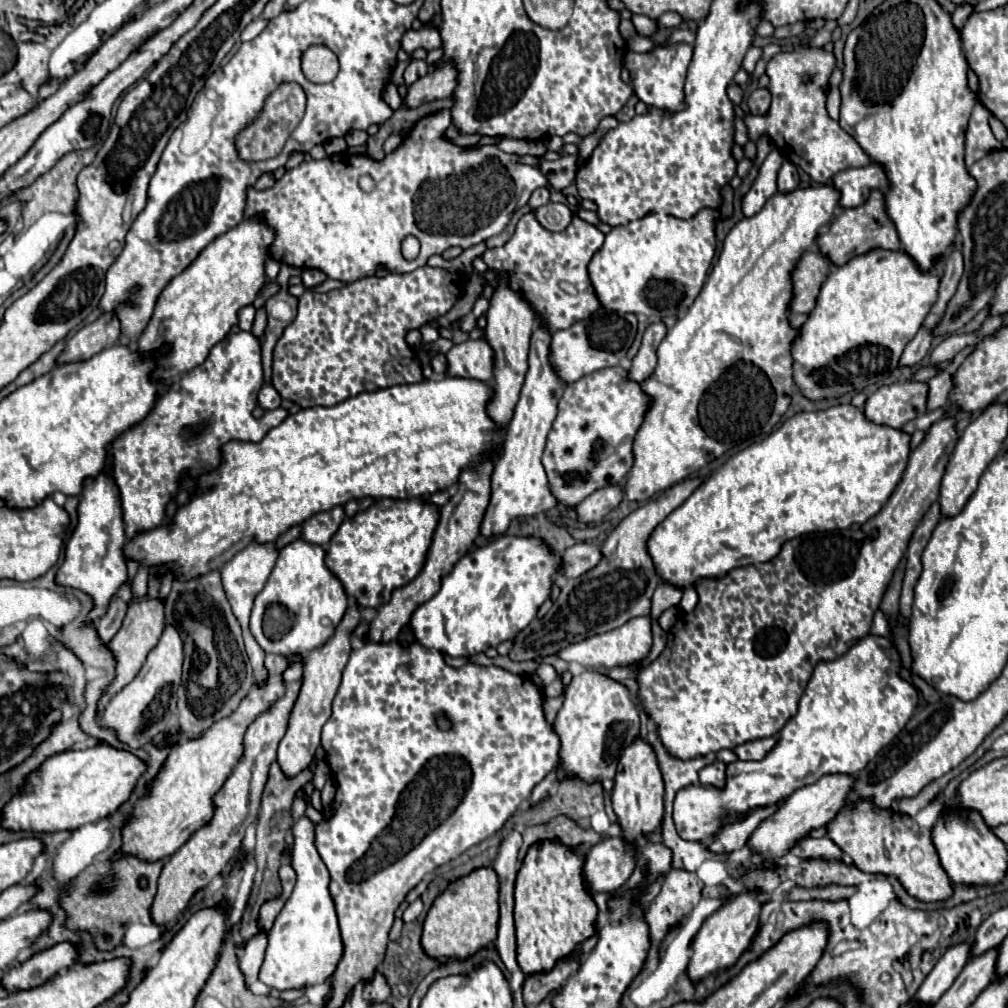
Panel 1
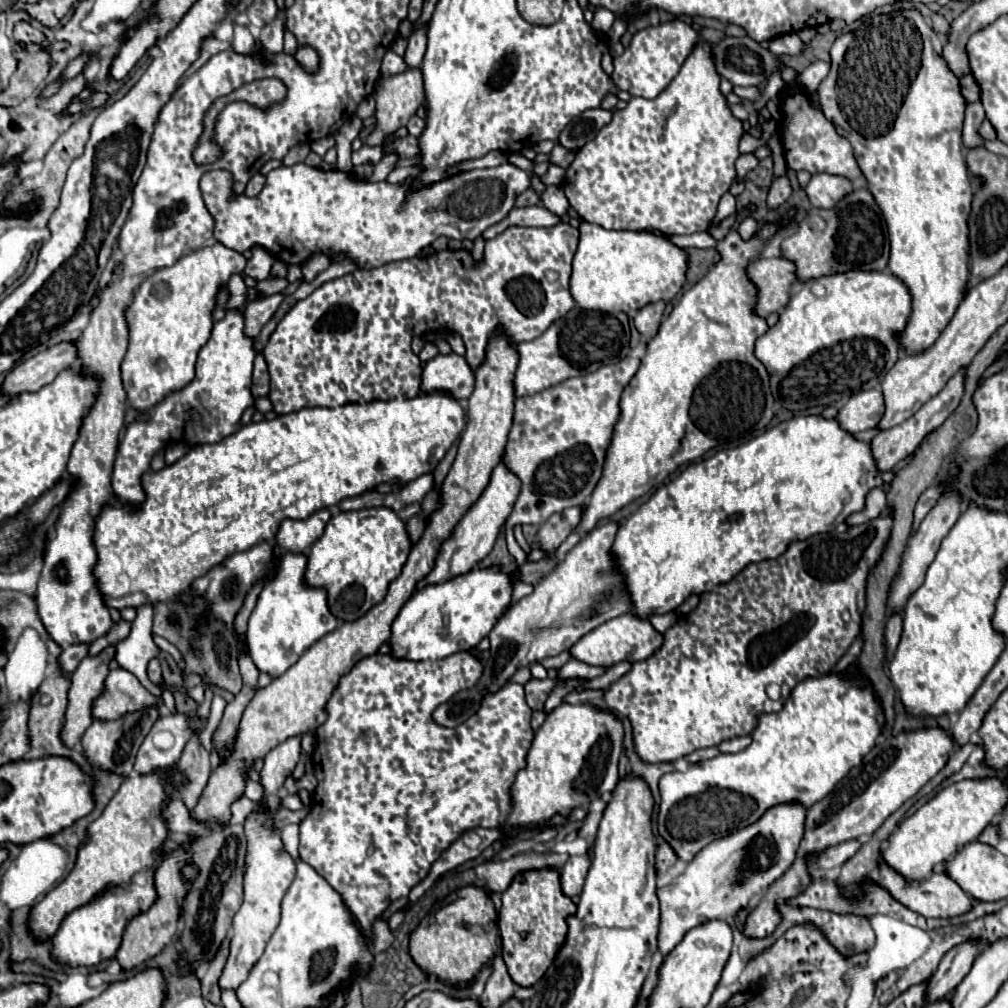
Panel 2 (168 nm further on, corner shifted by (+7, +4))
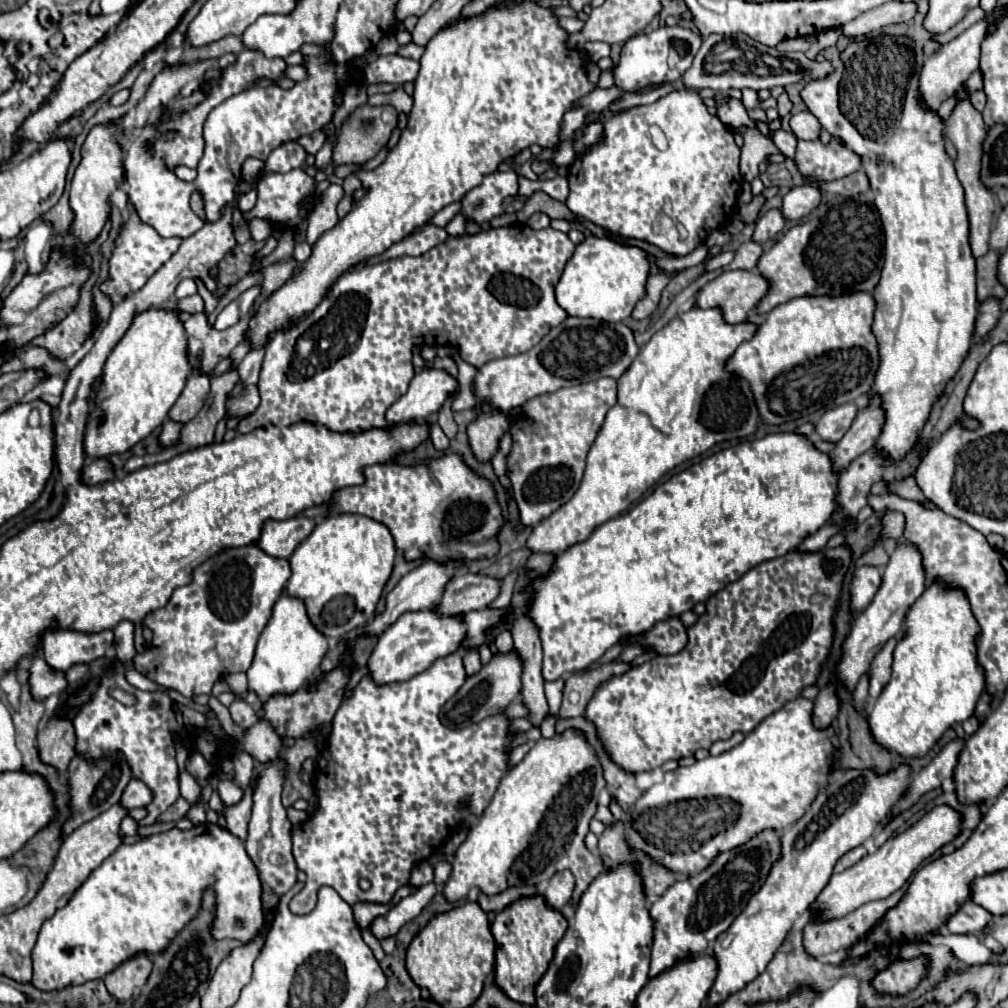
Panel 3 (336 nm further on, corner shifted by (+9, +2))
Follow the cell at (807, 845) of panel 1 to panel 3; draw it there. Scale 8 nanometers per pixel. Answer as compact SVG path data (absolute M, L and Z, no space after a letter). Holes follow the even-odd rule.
M861 845L861 847L855 847L855 849L851 849L849 853L845 853L839 861L837 861L837 865L835 865L835 873L841 873L843 869L849 869L851 865L855 865L857 861L861 861L863 857L867 855L867 849Z

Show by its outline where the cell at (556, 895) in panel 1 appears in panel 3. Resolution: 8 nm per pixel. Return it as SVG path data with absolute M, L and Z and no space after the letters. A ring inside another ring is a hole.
M541 895L525 897L505 911L497 913L491 923L491 933L497 943L497 961L495 961L495 983L507 997L517 1003L533 1005L535 1003L535 985L547 971L555 945L567 931L567 921L563 915L545 905Z

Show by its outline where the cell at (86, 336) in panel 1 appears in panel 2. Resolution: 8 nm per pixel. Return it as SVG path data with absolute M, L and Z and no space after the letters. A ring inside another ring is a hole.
M61 341L45 351L33 355L31 359L17 365L7 373L3 391L17 395L21 391L39 391L43 385L51 383L63 369L73 367L77 361L77 343Z

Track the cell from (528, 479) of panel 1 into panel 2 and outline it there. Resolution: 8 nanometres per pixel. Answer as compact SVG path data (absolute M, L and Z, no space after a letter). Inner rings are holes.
M499 461L499 465L491 473L487 489L477 499L477 503L465 513L465 517L457 523L457 527L451 533L451 537L441 545L433 571L423 581L419 581L417 587L423 587L427 583L441 583L441 581L447 581L447 579L451 579L455 575L467 573L483 557L487 557L487 553L493 549L493 543L495 543L503 523L511 515L513 503L517 501L519 493L521 493L521 479L517 479L517 475L513 475L513 471L509 471L509 467L505 467L505 463Z

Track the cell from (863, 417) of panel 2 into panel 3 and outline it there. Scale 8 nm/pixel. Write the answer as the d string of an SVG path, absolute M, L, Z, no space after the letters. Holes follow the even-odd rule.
M841 405L835 409L829 409L817 423L815 423L815 431L823 441L839 441L847 429L851 427L855 415L857 415L857 407L855 405Z

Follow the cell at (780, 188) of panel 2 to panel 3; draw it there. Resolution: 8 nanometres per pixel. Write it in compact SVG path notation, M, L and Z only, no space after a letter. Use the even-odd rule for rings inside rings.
M771 209L767 211L759 221L757 221L757 227L755 227L755 233L751 237L751 241L755 243L767 243L767 241L773 241L775 235L779 231L783 231L785 227L785 221L781 217L781 211L779 209Z

